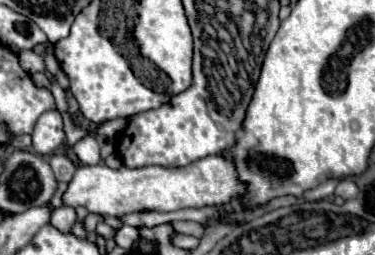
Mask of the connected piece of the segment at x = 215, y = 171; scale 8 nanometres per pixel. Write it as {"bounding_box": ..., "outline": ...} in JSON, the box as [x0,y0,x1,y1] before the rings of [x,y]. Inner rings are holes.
{"bounding_box":[63,155,243,215],"outline":[[[217,155],[193,161],[185,167],[149,165],[129,169],[123,165],[119,169],[111,169],[103,163],[79,165],[67,193],[63,195],[63,203],[71,207],[83,205],[89,211],[101,215],[127,215],[135,211],[175,211],[183,207],[219,205],[227,203],[233,195],[239,193],[243,193],[243,185],[237,179],[233,163]]]}

